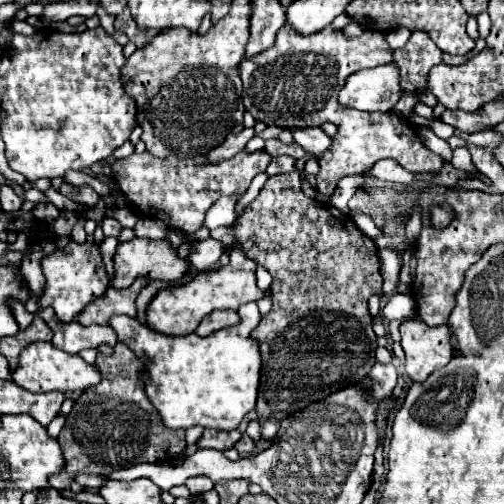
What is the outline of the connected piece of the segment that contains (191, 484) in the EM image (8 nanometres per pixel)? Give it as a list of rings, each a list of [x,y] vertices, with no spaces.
[[[198,475],[198,477],[192,477],[186,481],[186,487],[190,489],[190,493],[204,493],[204,491],[210,491],[214,487],[214,483],[204,477],[204,475]]]

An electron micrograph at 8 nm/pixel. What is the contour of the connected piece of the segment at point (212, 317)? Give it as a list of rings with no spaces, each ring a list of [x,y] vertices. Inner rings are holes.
[[[222,309],[222,311],[214,311],[210,313],[206,319],[202,319],[202,323],[198,325],[196,333],[200,337],[206,337],[218,329],[224,329],[224,327],[230,327],[230,325],[236,325],[240,321],[238,313],[232,311],[232,309]]]

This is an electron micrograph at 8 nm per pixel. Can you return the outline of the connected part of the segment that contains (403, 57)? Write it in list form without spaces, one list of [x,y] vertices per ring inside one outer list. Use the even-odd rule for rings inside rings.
[[[412,31],[404,49],[394,51],[394,61],[400,69],[400,87],[402,87],[402,91],[408,91],[408,93],[422,93],[426,89],[426,73],[432,69],[432,65],[463,64],[485,47],[485,40],[479,38],[470,53],[463,56],[450,55],[442,53],[426,33]]]

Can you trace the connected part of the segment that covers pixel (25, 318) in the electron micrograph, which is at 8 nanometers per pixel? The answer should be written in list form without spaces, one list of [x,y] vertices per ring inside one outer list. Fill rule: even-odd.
[[[12,303],[12,309],[14,309],[14,317],[16,317],[16,321],[18,321],[18,325],[20,325],[20,329],[26,329],[30,323],[32,323],[32,319],[34,319],[34,315],[32,313],[28,313],[26,309],[24,309],[24,305],[22,303]]]

